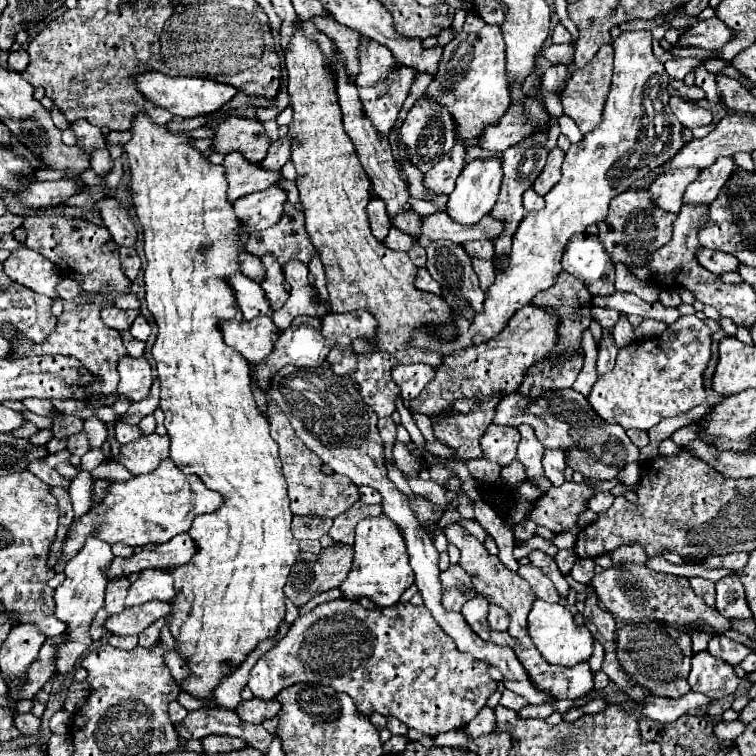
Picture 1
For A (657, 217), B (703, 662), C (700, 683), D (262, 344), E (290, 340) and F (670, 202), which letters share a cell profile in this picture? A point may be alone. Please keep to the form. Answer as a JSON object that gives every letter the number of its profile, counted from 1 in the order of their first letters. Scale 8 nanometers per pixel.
{"A":1,"B":2,"C":2,"D":3,"E":4,"F":5}

